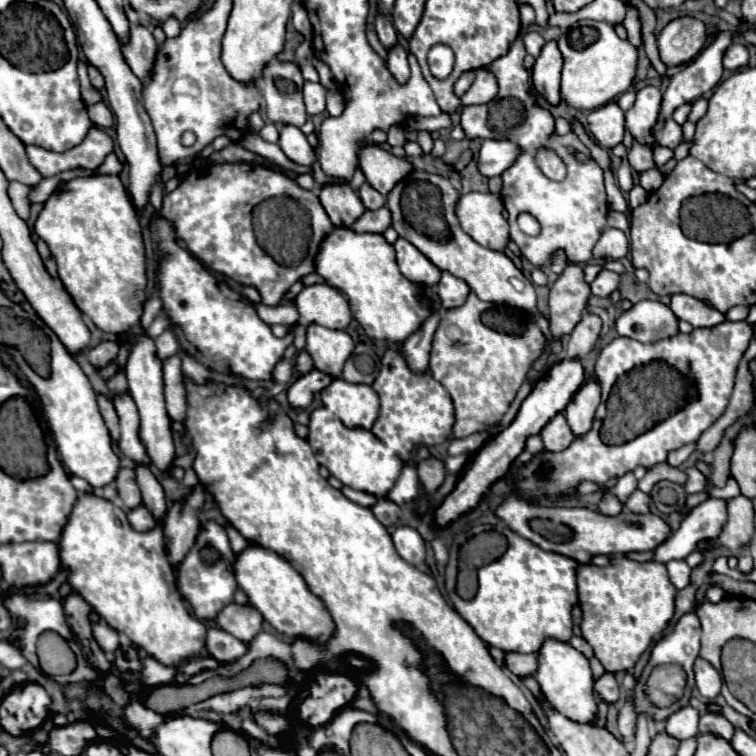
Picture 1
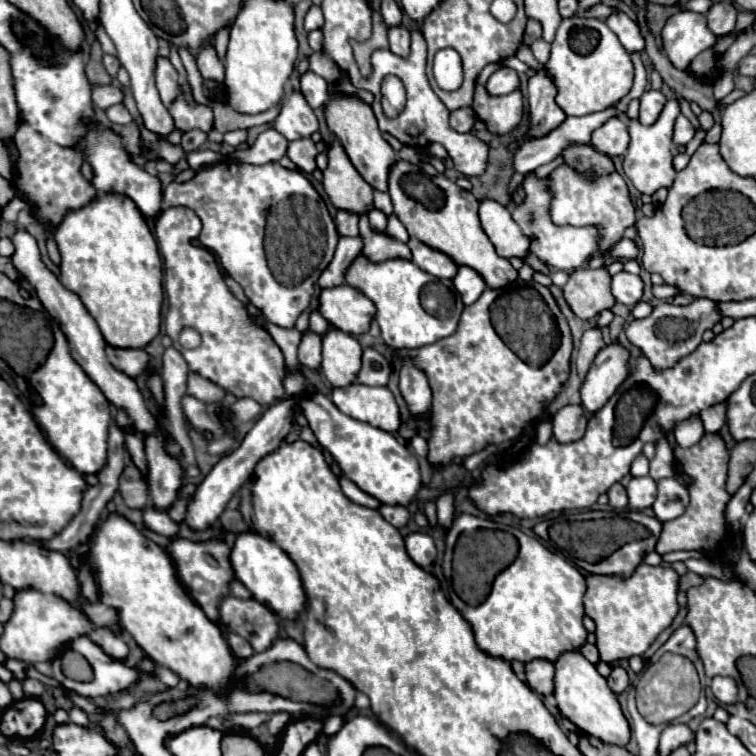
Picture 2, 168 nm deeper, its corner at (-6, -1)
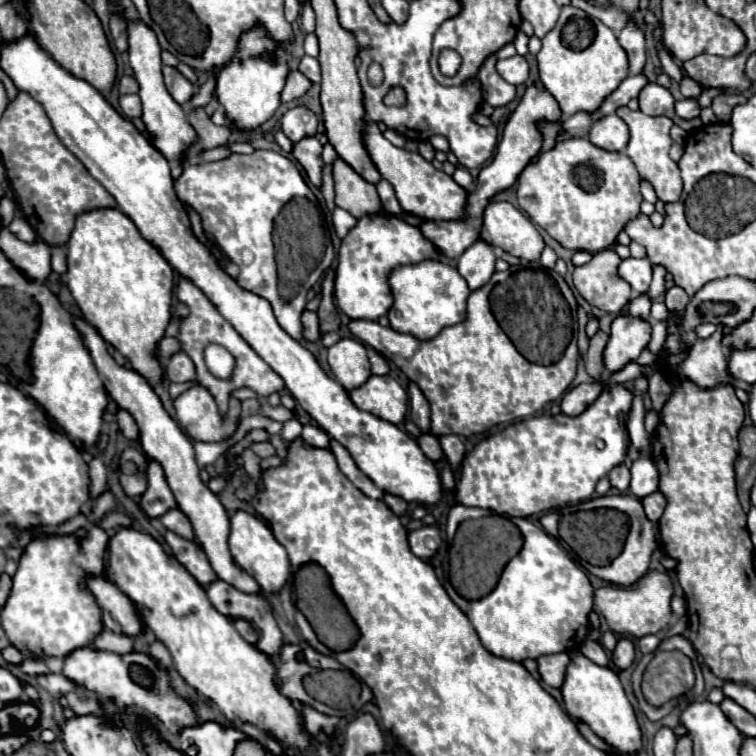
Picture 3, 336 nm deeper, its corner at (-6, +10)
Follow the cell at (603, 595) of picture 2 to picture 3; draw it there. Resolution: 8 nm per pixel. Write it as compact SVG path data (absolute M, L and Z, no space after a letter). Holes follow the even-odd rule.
M646 573L634 587L622 589L622 587L602 587L594 595L596 609L604 615L606 623L616 635L626 635L626 637L644 637L658 633L670 623L672 609L670 609L670 599L672 599L672 583L666 573Z

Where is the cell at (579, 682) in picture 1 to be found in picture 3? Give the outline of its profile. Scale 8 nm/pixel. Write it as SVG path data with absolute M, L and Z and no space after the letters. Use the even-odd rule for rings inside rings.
M580 651L572 655L572 661L566 669L566 681L562 685L562 697L566 711L572 719L586 723L600 739L618 749L620 753L638 753L642 749L642 733L634 715L634 709L624 693L624 687L618 675L600 665L592 665Z

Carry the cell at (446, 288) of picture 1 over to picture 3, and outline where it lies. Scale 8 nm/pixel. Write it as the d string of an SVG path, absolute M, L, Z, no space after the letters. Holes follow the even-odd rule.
M478 239L472 247L468 247L460 255L456 269L466 279L468 287L474 291L474 289L482 287L492 277L494 261L496 261L494 245L490 245L484 239Z

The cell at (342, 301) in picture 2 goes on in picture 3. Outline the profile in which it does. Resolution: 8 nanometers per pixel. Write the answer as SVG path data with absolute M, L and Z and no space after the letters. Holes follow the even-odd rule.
M388 213L368 215L358 219L356 227L344 237L338 251L338 267L334 293L338 307L350 319L370 319L378 321L394 303L388 277L394 267L400 265L416 265L426 259L440 261L442 255L420 232L419 227L406 223L404 219Z

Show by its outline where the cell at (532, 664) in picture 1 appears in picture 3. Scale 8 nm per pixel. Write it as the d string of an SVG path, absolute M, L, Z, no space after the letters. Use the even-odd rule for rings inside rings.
M556 653L556 655L542 655L538 659L538 671L542 675L542 681L550 687L562 687L566 667L570 663L570 653Z

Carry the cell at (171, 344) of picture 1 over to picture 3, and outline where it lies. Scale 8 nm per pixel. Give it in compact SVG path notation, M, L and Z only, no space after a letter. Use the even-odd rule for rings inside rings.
M180 351L176 355L172 355L172 359L166 365L166 375L170 381L174 383L186 383L186 381L194 381L196 379L196 371L194 371L194 363L192 359Z

